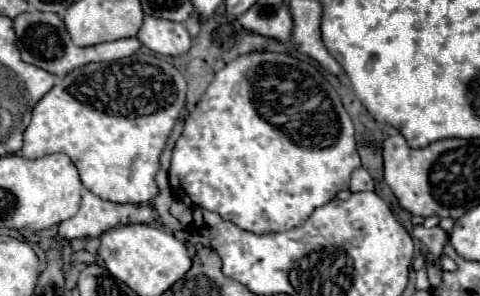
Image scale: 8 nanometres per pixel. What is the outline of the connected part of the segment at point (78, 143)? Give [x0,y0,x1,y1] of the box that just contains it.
[22,52,186,204]

